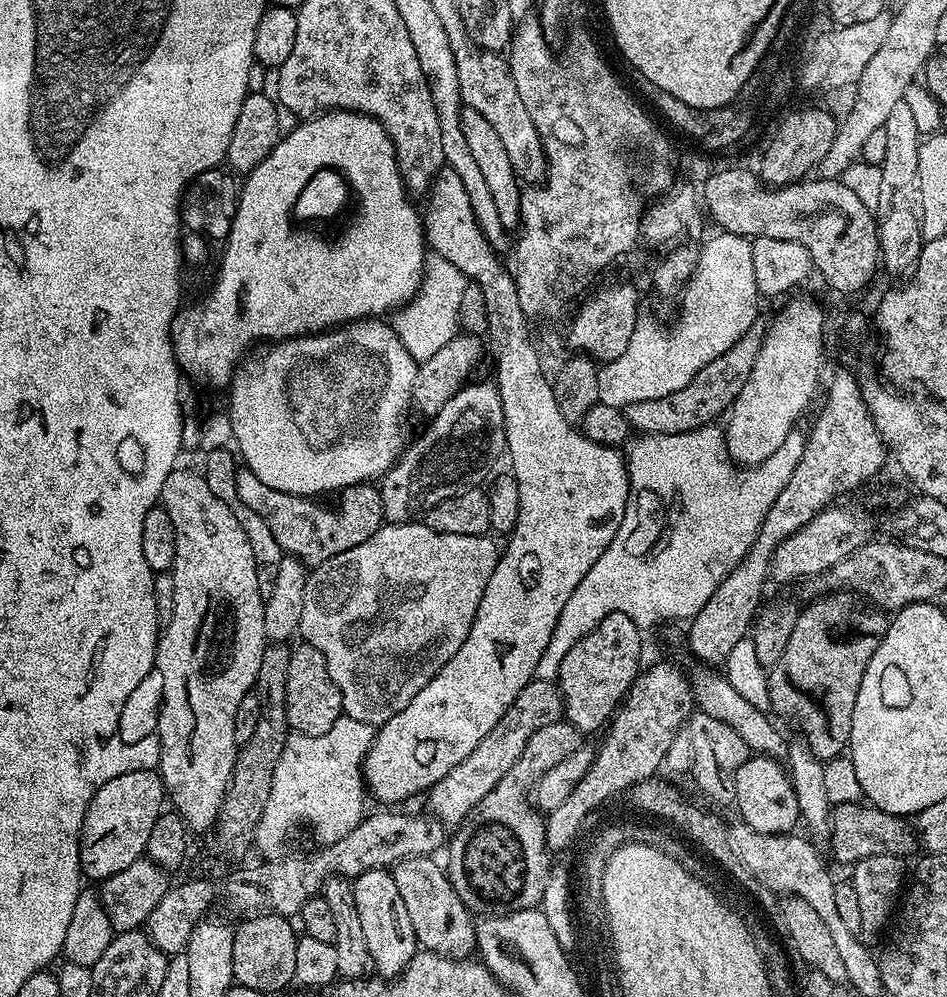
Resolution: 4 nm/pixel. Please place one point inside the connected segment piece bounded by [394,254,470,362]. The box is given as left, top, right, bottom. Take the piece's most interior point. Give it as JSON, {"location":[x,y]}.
{"location":[430,319]}

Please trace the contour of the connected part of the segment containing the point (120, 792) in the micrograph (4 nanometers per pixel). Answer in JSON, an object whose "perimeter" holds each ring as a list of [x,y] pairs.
{"perimeter":[[[130,770],[130,774],[118,774],[118,778],[110,778],[94,794],[90,806],[86,810],[86,818],[80,827],[80,870],[85,877],[95,882],[109,880],[118,870],[126,870],[130,862],[141,859],[146,853],[146,842],[150,842],[150,829],[160,817],[166,804],[164,779],[156,770]]]}

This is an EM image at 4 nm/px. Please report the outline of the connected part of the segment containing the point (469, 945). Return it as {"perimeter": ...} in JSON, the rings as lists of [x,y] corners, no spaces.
{"perimeter":[[[411,856],[405,860],[391,865],[390,871],[394,882],[398,885],[398,894],[406,911],[410,914],[410,922],[414,925],[416,943],[423,951],[436,952],[439,956],[450,956],[453,958],[468,958],[476,952],[476,925],[473,913],[458,898],[454,886],[448,881],[447,871],[435,864],[432,856]]]}

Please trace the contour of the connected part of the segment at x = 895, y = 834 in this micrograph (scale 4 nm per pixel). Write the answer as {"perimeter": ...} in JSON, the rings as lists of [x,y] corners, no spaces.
{"perimeter":[[[867,802],[837,804],[831,809],[831,848],[833,858],[847,866],[878,854],[908,858],[918,848],[918,833],[905,817],[884,812]]]}

